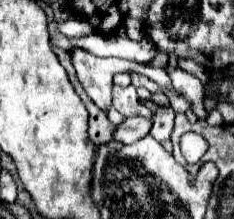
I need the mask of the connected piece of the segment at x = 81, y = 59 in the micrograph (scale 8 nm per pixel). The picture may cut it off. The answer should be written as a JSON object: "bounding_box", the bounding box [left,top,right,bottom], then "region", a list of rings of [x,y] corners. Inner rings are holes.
{"bounding_box":[69,47,187,113],"region":[[[73,47],[73,49],[69,51],[69,55],[71,55],[73,67],[75,67],[75,71],[77,71],[79,83],[83,85],[83,89],[87,91],[87,95],[91,97],[91,101],[93,101],[97,107],[101,107],[101,109],[107,109],[107,107],[111,105],[113,75],[115,75],[115,73],[136,72],[152,79],[156,83],[159,83],[161,89],[167,89],[165,93],[167,93],[167,97],[169,97],[169,101],[171,101],[171,109],[173,109],[175,113],[185,113],[185,111],[187,111],[187,101],[181,99],[181,95],[177,95],[177,93],[173,91],[167,71],[161,69],[161,67],[157,67],[157,65],[131,63],[131,61],[125,61],[125,59],[115,59],[115,57],[109,57],[109,59],[105,59],[105,57],[95,57],[95,55],[91,55],[89,51],[83,51],[83,49],[79,49],[79,47]]]}

